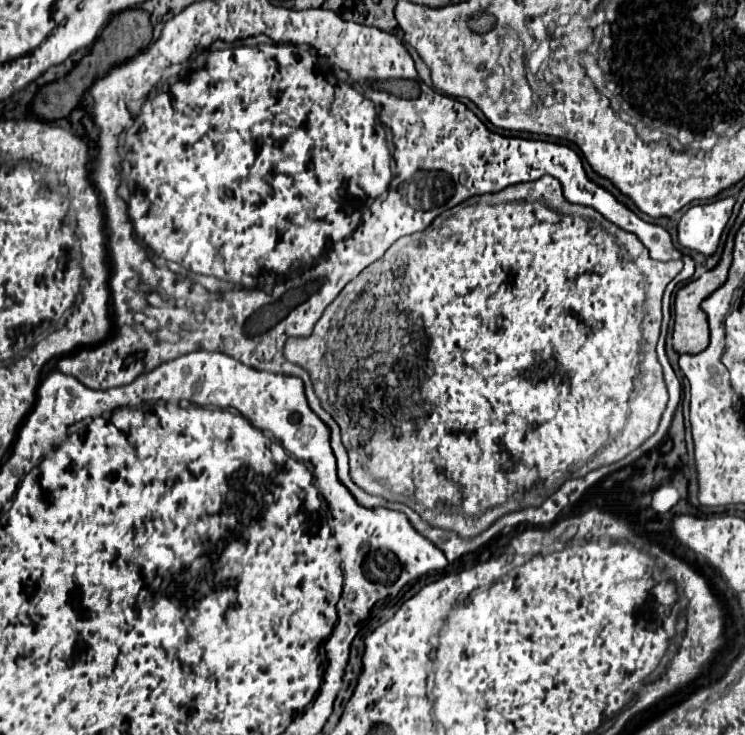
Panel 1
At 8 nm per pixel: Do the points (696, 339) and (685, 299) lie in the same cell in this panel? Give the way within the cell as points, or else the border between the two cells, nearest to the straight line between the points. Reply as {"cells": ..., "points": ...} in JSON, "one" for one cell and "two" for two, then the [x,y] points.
{"cells":"one","points":[[695,319]]}

